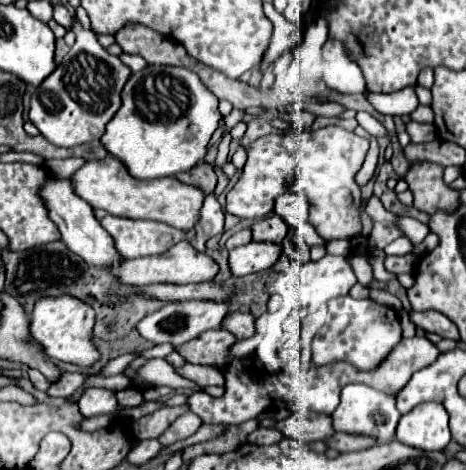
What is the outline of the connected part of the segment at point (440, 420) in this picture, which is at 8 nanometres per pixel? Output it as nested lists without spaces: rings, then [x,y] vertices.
[[[418,404],[418,408],[400,418],[396,438],[406,446],[426,452],[444,450],[450,442],[448,412],[442,408],[442,404]]]

